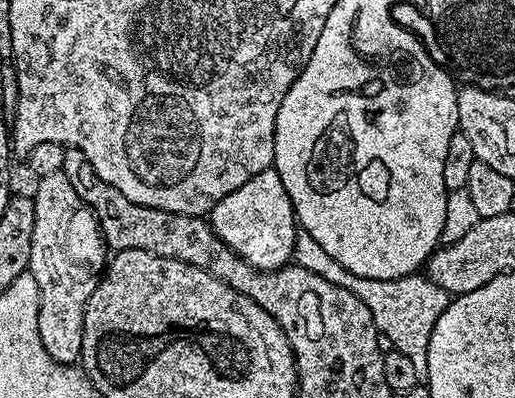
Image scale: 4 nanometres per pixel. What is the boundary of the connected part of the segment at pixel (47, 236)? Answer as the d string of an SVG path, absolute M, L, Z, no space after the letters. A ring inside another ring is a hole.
M59 170L40 177L38 180L43 183L45 190L33 190L33 192L39 196L39 218L34 218L33 222L35 248L30 248L30 250L35 250L35 252L30 252L30 264L28 266L28 273L34 277L34 280L36 280L38 284L39 315L37 316L37 328L41 332L41 344L45 344L45 352L49 352L49 356L53 356L53 360L55 362L60 362L61 364L70 366L80 361L79 353L81 352L81 332L83 331L83 321L85 320L85 308L89 304L90 296L96 290L96 286L102 278L102 273L89 272L89 270L87 270L87 266L85 266L83 262L79 262L79 260L77 260L77 256L71 256L71 252L69 252L69 248L71 248L71 238L73 238L73 236L69 234L70 221L73 215L75 215L75 212L77 212L77 210L83 206L80 198L77 196L77 192L74 191L73 184L70 183L69 178L65 176L62 170Z

